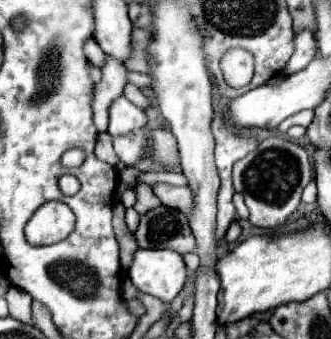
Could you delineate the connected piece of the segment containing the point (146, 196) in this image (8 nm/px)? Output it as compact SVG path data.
M139 184L139 186L135 188L135 192L137 192L137 204L135 204L133 208L135 208L139 214L145 214L145 212L149 212L151 208L161 206L159 198L153 194L153 190L151 190L149 184Z

